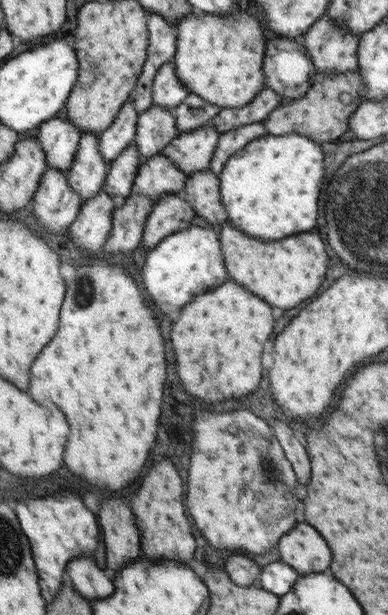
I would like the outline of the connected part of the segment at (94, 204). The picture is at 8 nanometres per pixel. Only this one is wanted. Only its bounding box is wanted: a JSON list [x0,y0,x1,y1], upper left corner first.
[68,189,115,255]

